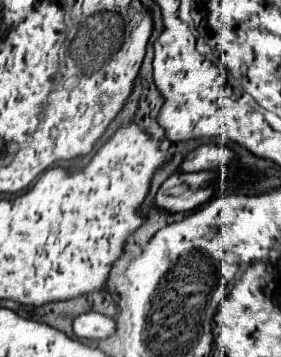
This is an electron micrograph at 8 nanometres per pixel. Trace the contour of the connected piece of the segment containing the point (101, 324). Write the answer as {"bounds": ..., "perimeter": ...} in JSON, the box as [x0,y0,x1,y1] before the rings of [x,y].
{"bounds":[73,312,115,338],"perimeter":[[[85,312],[73,318],[73,332],[77,338],[107,338],[115,332],[115,320],[99,312]]]}

